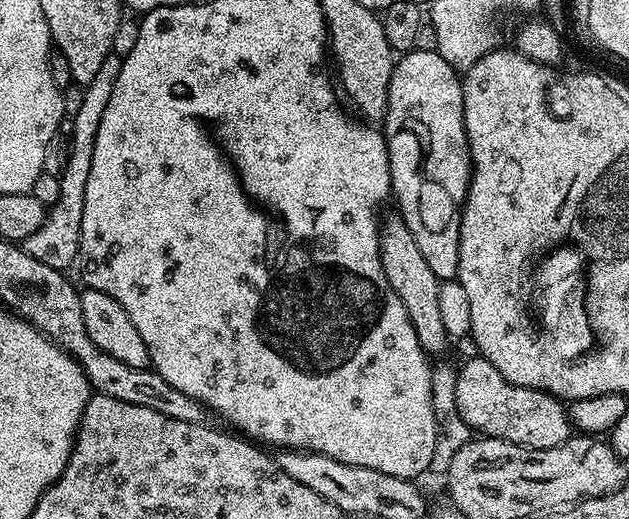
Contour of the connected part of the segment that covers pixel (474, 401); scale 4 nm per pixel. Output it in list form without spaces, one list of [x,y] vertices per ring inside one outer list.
[[[473,356],[457,367],[456,408],[470,425],[471,431],[487,438],[502,438],[530,450],[556,448],[572,436],[567,407],[546,390],[514,386],[492,364],[481,356]]]

